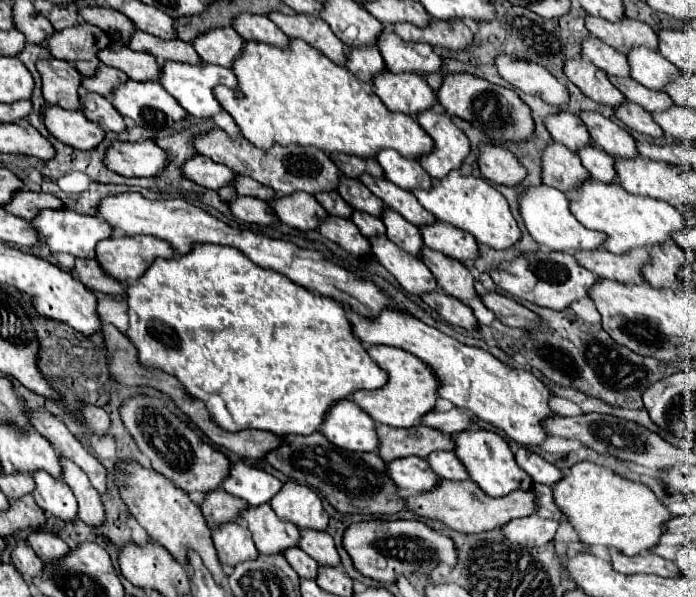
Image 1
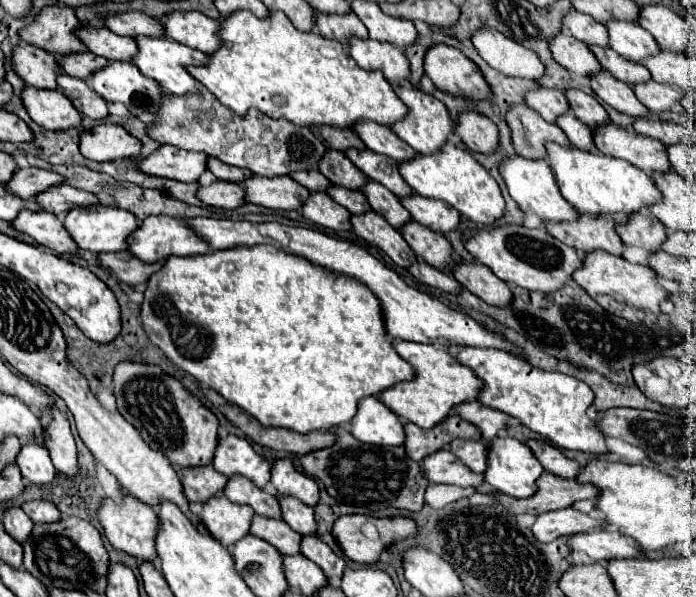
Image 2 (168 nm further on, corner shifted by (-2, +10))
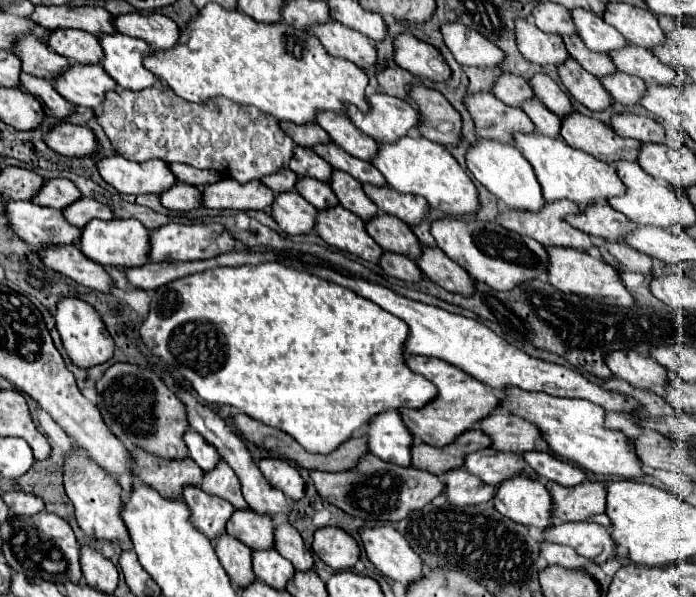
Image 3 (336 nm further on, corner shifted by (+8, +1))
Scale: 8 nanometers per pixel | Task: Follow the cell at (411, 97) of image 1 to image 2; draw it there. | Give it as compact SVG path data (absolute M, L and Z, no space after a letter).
M348 39L348 53L362 69L378 69L388 81L406 81L410 67L404 51L396 45L386 45L386 41L374 39Z

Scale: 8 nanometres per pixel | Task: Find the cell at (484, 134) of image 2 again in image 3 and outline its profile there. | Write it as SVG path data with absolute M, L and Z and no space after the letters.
M418 86L410 90L410 96L422 114L424 122L418 130L424 138L442 146L456 146L462 140L462 116L438 90Z

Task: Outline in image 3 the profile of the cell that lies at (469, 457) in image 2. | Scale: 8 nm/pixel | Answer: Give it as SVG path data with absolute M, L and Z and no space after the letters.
M484 448L468 454L464 458L464 470L478 476L484 484L492 486L518 472L534 476L534 470L530 470L530 466L526 466L526 462L522 462L514 452L498 452L494 448Z

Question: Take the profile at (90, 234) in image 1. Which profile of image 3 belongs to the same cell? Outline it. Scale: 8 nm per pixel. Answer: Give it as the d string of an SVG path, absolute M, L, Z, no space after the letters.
M134 218L130 220L90 220L78 238L78 248L86 258L102 264L102 266L116 266L116 268L126 268L126 266L142 266L148 262L148 230Z

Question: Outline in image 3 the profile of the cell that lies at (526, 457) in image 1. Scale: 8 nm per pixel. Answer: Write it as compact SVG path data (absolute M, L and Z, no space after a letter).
M530 450L524 454L524 458L542 482L552 480L552 482L558 482L562 486L578 486L586 478L584 470L580 470L578 466L572 466L564 460L554 458L550 452Z

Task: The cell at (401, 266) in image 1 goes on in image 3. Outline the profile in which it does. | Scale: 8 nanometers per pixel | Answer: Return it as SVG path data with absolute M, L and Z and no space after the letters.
M342 206L322 210L316 220L316 232L330 246L348 250L374 264L378 264L384 254L384 250L366 232L364 220Z

